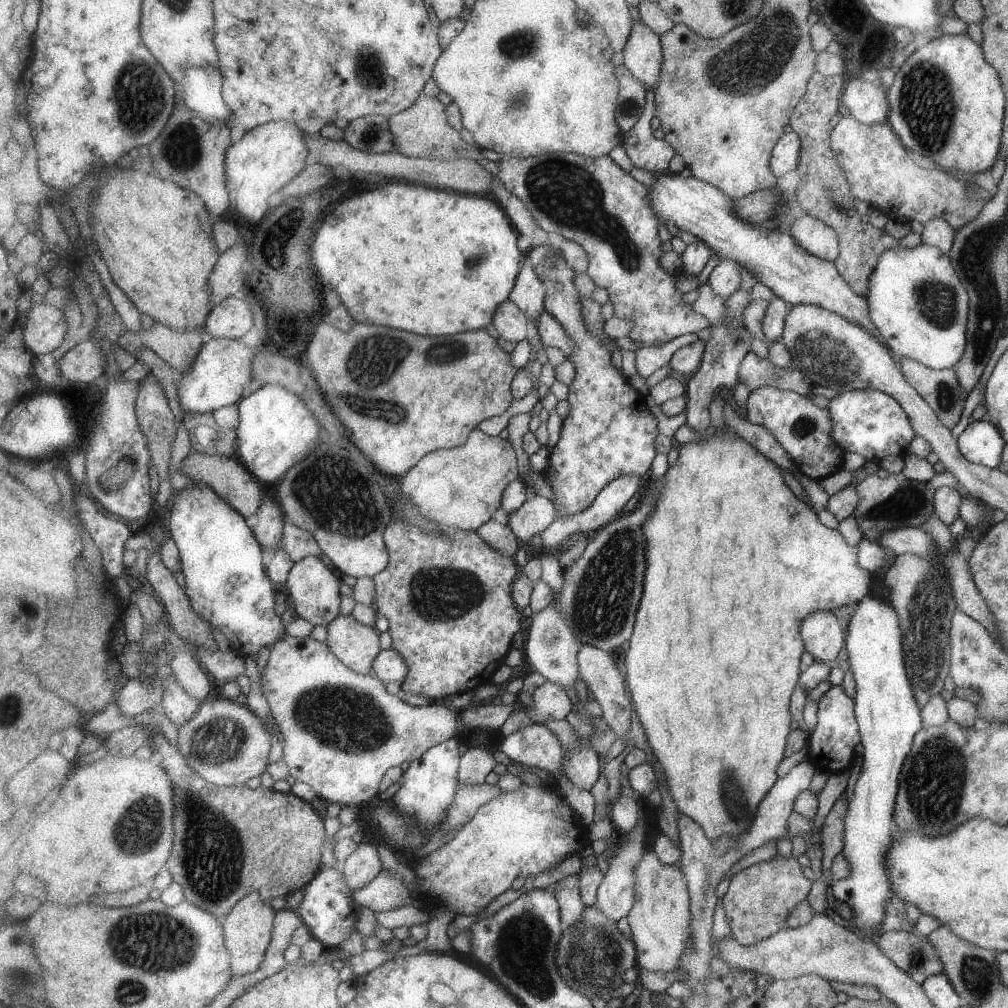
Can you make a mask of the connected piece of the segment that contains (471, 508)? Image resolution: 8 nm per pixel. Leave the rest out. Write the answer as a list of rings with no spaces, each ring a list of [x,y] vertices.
[[[477,429],[469,435],[468,443],[463,446],[430,452],[400,481],[404,499],[415,505],[430,521],[439,523],[449,531],[477,531],[491,520],[496,511],[501,510],[504,492],[519,476],[519,458],[513,443],[501,439],[499,435],[489,436]]]

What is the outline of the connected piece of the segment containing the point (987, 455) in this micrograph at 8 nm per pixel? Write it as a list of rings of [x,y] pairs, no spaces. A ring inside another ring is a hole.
[[[981,420],[969,422],[956,438],[957,450],[967,462],[991,469],[999,464],[1005,443],[990,422]]]

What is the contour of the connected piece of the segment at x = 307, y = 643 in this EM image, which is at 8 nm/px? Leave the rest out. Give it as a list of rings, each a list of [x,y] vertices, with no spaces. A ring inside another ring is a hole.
[[[285,635],[266,655],[268,661],[263,670],[262,692],[284,738],[281,760],[286,762],[290,774],[297,781],[310,784],[328,804],[365,807],[378,796],[380,782],[390,768],[399,767],[405,760],[412,763],[420,759],[428,750],[452,739],[461,730],[460,712],[434,703],[422,707],[409,706],[381,677],[356,673],[333,654],[328,643],[313,636]]]

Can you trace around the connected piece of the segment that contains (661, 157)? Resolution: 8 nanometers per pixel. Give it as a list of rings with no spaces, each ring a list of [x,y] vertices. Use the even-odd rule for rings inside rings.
[[[648,91],[644,113],[637,124],[623,134],[623,145],[635,167],[643,168],[652,175],[663,174],[669,168],[676,150],[665,139],[655,138],[651,120],[656,116],[656,91]]]

